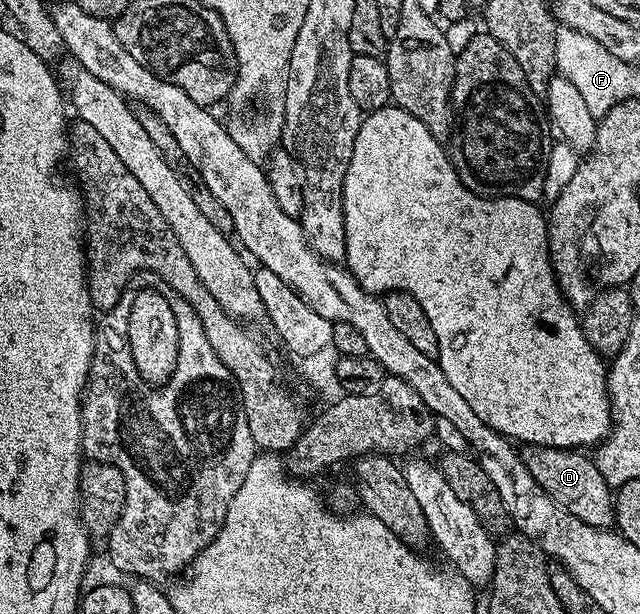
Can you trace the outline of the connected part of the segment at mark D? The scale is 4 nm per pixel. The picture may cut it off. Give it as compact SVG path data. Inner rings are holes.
M526 446L520 453L532 478L536 478L541 488L568 514L580 518L580 522L588 522L588 526L593 528L609 529L614 524L612 489L604 482L600 470L585 451Z

